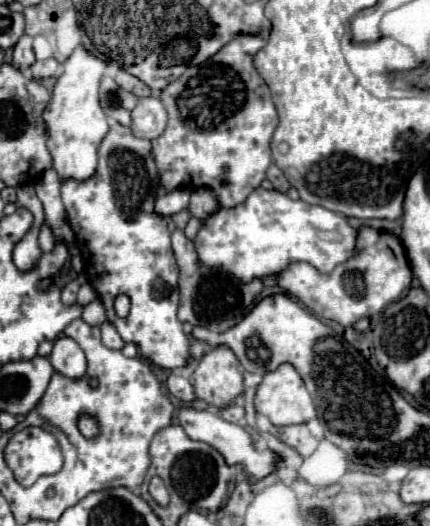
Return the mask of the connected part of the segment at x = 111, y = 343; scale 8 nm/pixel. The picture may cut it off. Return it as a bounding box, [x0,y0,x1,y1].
[101,321,125,349]

